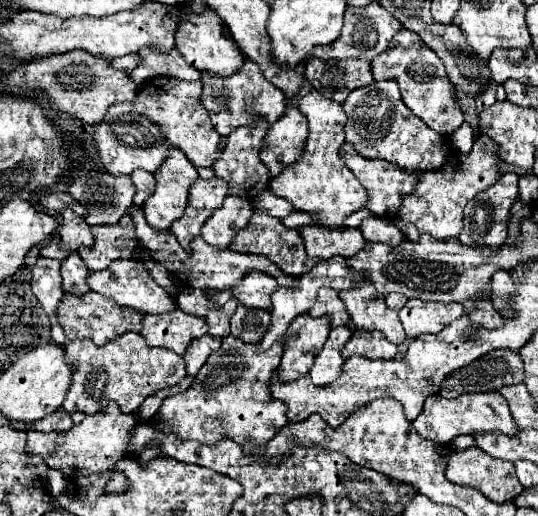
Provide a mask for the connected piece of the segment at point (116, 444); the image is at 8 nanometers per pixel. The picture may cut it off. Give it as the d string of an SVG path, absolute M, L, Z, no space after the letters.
M109 402L107 408L95 412L93 416L85 416L85 420L79 426L73 426L69 432L27 432L27 452L39 454L49 468L57 468L65 472L69 478L73 474L91 476L101 474L107 470L113 470L115 464L123 458L127 458L127 444L131 438L131 430L137 426L135 414L125 414L119 410L115 402Z

